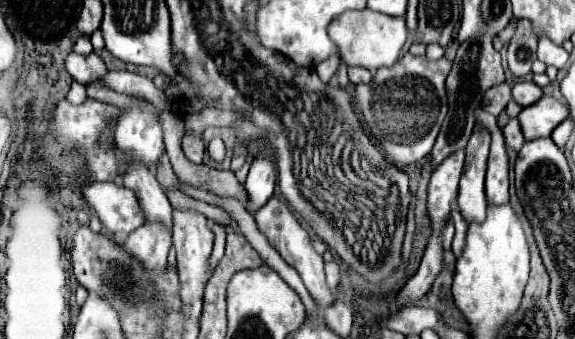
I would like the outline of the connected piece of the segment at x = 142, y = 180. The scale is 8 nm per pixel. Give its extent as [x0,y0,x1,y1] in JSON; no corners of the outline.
[124,165,172,231]

